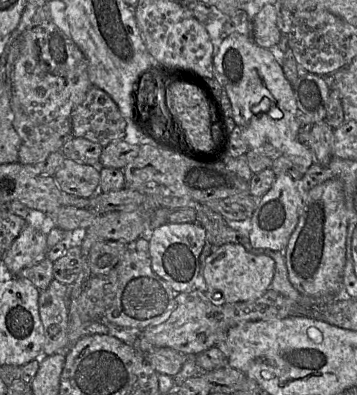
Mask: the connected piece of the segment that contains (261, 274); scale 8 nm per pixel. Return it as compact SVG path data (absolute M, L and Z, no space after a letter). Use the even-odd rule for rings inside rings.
M226 243L214 250L201 268L204 288L215 304L255 300L269 288L275 271L275 261L262 252L251 252L239 243Z

